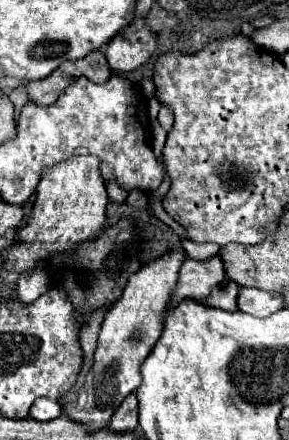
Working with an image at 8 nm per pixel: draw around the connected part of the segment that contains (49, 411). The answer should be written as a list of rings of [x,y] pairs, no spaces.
[[[45,396],[37,398],[35,404],[31,406],[29,416],[35,418],[35,420],[41,420],[41,422],[59,418],[61,416],[61,404],[57,400],[51,400],[51,398],[45,398]]]

